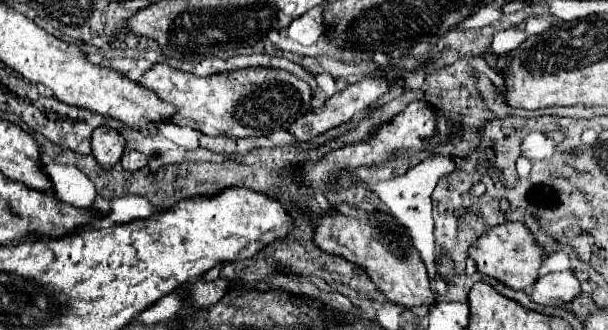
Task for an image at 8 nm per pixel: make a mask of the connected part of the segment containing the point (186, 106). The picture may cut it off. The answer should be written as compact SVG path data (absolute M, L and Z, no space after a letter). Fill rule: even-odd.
M156 63L142 73L138 83L154 91L162 101L176 107L170 123L180 127L188 125L204 135L268 137L278 129L288 129L292 121L308 113L312 99L312 89L302 79L272 67L238 69L230 73L196 77L192 73L172 69L170 65Z

